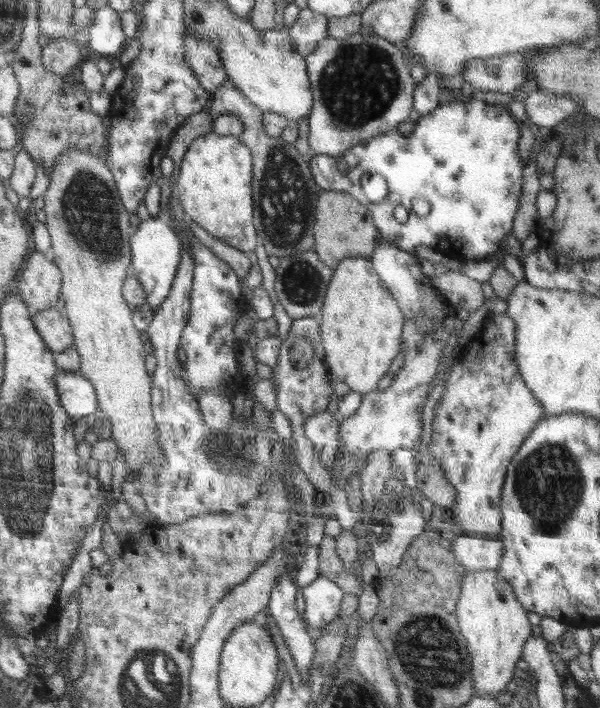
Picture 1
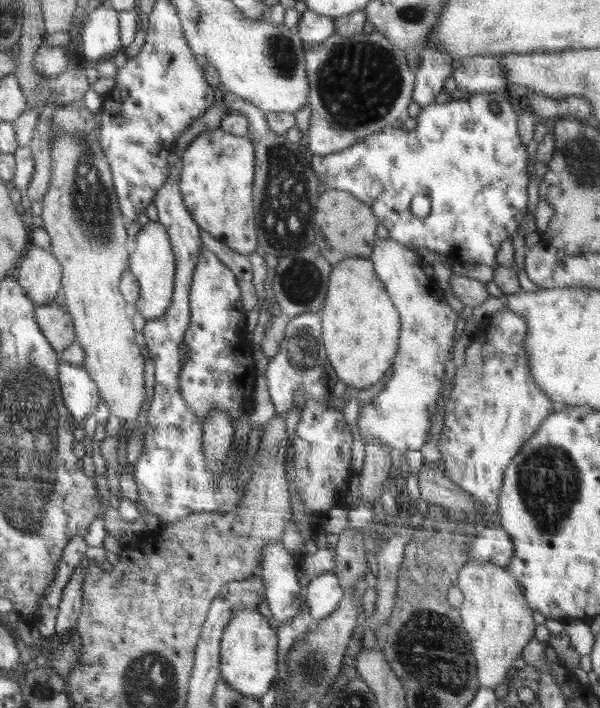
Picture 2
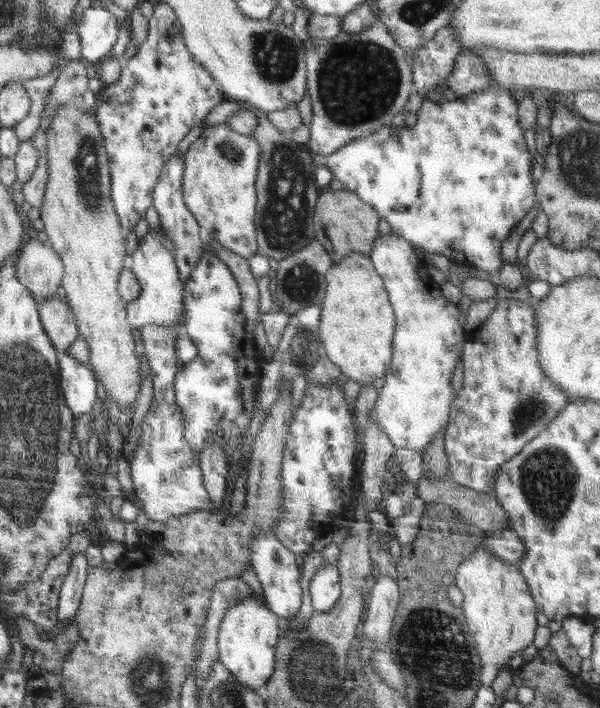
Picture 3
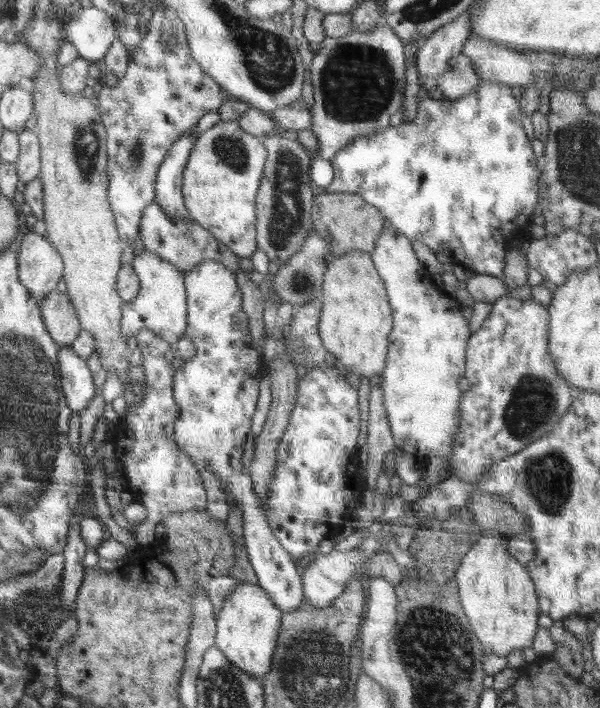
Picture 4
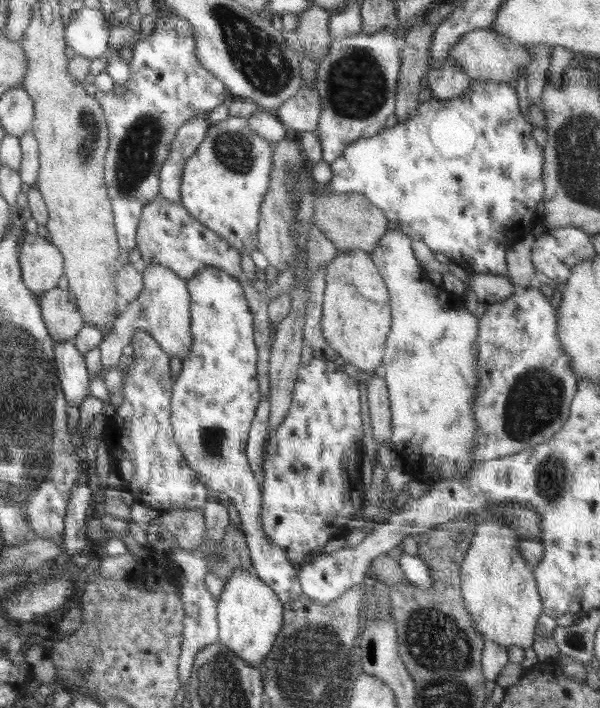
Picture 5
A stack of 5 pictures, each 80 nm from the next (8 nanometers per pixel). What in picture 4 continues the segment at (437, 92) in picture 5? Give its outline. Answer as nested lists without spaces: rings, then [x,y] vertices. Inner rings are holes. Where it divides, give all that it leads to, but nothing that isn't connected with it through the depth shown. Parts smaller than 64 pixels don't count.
[[[459,55],[449,61],[450,70],[438,77],[438,89],[446,98],[455,100],[462,98],[472,89],[480,87],[482,80],[474,72],[474,66],[465,56]]]

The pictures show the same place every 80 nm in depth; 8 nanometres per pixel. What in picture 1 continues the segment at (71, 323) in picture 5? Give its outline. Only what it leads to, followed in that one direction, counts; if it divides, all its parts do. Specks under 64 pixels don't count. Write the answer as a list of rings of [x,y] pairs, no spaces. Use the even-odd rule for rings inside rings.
[[[56,307],[41,310],[33,318],[36,330],[54,354],[64,352],[74,345],[74,328],[71,327],[70,319]]]

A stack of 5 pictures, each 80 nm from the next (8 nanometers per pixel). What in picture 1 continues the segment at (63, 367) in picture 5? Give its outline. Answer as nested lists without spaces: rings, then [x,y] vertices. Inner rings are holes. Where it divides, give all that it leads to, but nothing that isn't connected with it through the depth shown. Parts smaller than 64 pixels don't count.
[[[58,371],[59,403],[67,410],[69,418],[75,422],[83,416],[97,412],[94,383],[83,377],[81,371]]]

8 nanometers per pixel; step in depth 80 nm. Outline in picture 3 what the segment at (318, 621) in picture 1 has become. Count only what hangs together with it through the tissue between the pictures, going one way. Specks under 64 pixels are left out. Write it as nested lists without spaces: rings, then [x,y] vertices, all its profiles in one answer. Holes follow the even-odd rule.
[[[326,563],[326,565],[318,568],[310,581],[309,592],[312,606],[318,612],[326,612],[336,605],[341,596],[338,564]]]

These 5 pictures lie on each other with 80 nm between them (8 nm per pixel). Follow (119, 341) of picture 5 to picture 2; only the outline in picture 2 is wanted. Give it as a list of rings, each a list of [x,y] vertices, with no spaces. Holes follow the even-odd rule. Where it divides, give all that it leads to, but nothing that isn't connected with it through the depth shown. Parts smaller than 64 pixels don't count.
[[[149,221],[142,227],[135,236],[133,245],[130,272],[137,278],[140,296],[132,308],[134,313],[142,314],[146,322],[155,321],[158,317],[166,316],[168,308],[172,306],[172,288],[175,288],[178,259],[175,257],[171,237],[159,221]]]

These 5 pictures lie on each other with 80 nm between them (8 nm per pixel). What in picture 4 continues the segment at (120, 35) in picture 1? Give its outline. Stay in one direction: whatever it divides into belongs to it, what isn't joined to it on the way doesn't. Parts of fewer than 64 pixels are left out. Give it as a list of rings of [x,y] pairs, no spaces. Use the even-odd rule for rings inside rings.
[[[80,8],[68,16],[66,41],[72,43],[81,58],[102,64],[111,44],[117,39],[114,21],[115,18],[100,8]]]

